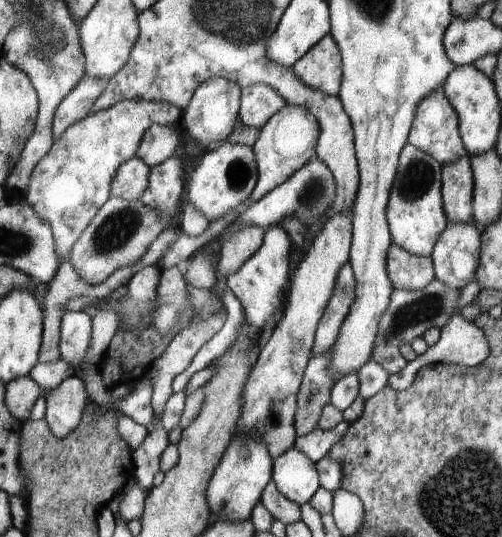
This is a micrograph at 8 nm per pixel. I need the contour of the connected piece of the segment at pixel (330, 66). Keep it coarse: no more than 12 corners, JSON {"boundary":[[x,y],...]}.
{"boundary":[[325,35],[291,68],[302,85],[339,95],[341,53]]}

